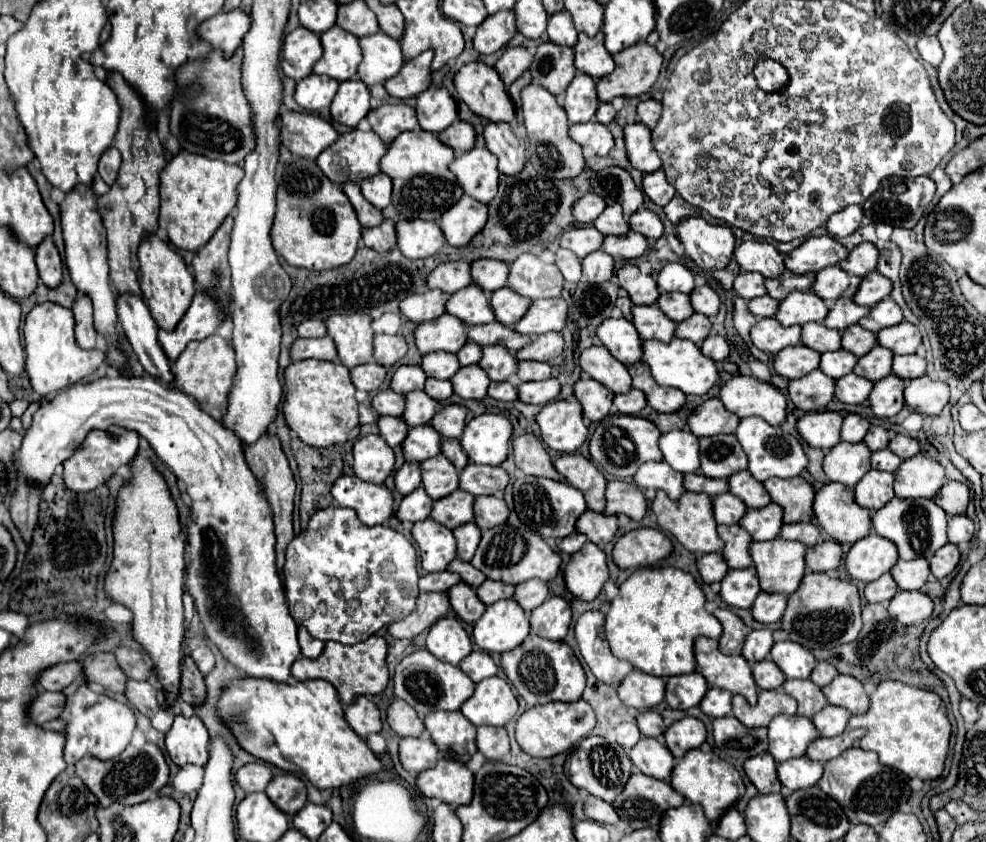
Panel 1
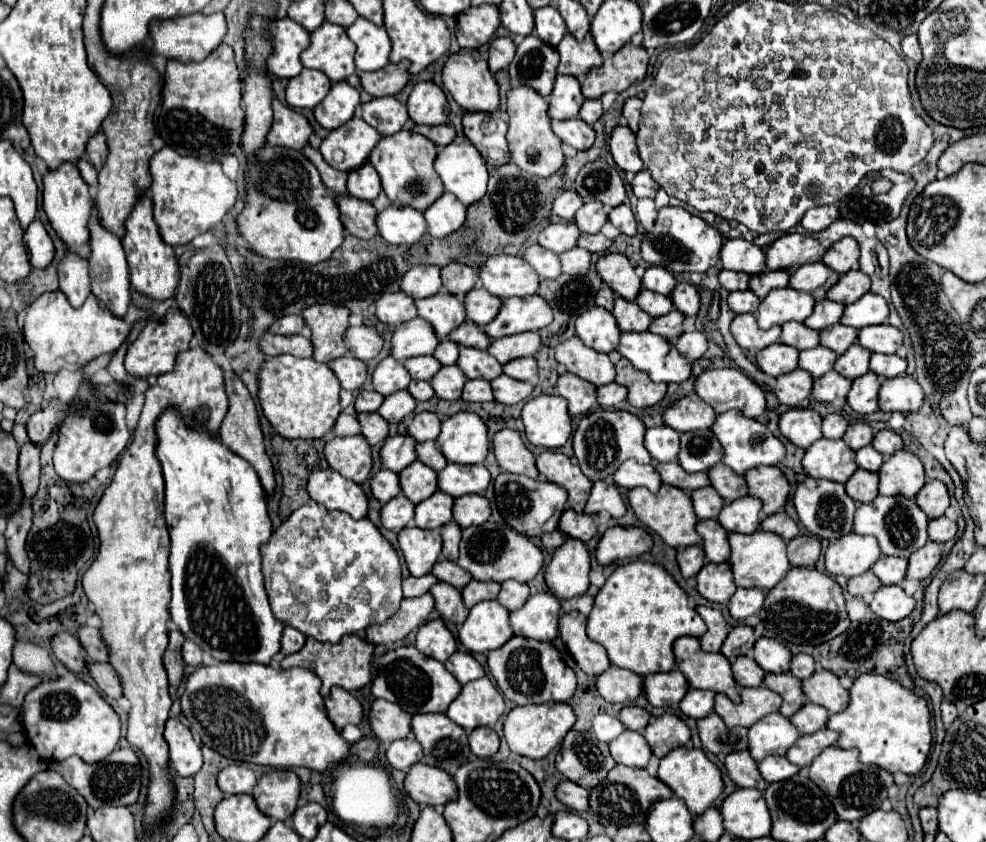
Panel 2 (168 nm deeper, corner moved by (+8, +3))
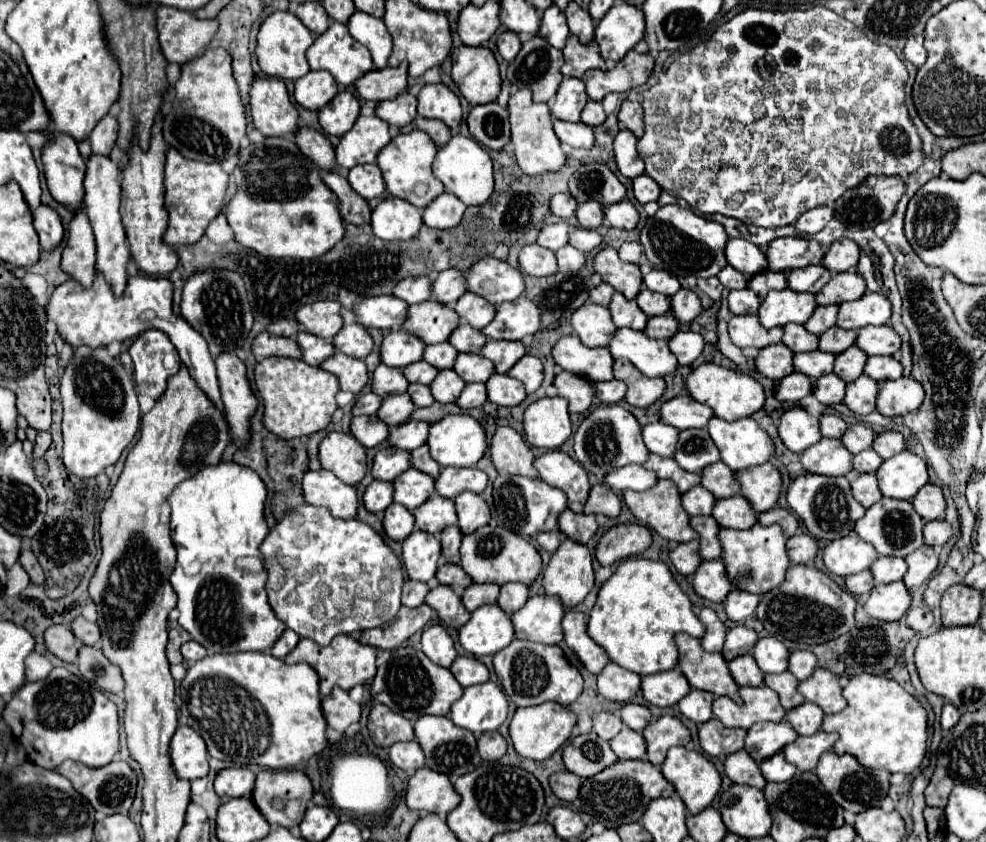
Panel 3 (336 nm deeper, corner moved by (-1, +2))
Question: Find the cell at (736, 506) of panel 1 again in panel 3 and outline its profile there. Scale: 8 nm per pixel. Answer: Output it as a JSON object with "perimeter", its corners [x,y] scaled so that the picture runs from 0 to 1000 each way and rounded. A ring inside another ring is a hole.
{"perimeter":[[[706,577],[692,587],[692,601],[700,613],[720,613],[726,599],[726,589],[714,577]]]}

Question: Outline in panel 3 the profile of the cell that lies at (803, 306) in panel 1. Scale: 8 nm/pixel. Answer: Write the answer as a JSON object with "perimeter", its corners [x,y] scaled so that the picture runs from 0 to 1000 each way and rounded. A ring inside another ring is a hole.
{"perimeter":[[[783,344],[779,349],[769,368],[771,385],[775,390],[785,390],[785,387],[797,387],[801,382],[815,385],[828,368],[830,359],[826,349],[811,349],[805,344]]]}

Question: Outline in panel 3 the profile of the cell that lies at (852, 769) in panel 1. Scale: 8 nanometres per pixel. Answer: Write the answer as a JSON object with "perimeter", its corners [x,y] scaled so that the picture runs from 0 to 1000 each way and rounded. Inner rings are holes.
{"perimeter":[[[840,891],[832,898],[828,919],[832,924],[832,929],[836,931],[836,936],[844,943],[844,948],[860,964],[872,967],[880,960],[892,957],[892,952],[901,945],[903,938],[903,917],[901,914],[886,914],[886,912],[878,912],[874,910],[864,895],[854,895],[850,898],[846,891]]]}

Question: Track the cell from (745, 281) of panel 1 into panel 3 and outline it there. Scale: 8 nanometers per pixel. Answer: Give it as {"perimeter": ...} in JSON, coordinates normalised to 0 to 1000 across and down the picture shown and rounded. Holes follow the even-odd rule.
{"perimeter":[[[736,316],[730,325],[728,325],[728,333],[732,335],[734,342],[738,344],[753,344],[759,340],[759,333],[755,325],[751,325],[748,321],[744,321],[742,316]]]}

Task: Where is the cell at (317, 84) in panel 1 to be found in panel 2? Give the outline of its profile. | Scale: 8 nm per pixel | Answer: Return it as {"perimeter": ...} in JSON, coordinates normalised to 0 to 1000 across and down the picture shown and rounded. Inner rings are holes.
{"perimeter":[[[307,82],[291,101],[291,122],[297,129],[317,129],[334,110],[336,96],[326,84]]]}

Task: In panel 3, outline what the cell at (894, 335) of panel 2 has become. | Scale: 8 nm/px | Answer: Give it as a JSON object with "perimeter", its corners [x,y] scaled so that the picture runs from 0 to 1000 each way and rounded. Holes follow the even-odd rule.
{"perimeter":[[[876,387],[868,401],[870,413],[874,413],[880,423],[905,423],[913,416],[915,401],[903,387]]]}

